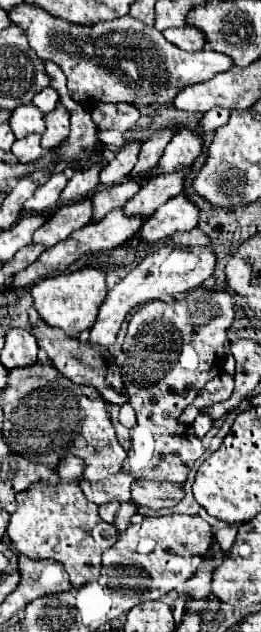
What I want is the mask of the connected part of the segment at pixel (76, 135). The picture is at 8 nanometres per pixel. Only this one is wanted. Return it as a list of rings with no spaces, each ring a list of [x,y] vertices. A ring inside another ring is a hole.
[[[45,62],[45,68],[47,68],[47,74],[49,74],[49,78],[51,78],[51,88],[59,92],[59,102],[65,104],[67,110],[71,112],[71,134],[69,134],[69,136],[65,138],[65,142],[61,142],[55,150],[49,150],[47,154],[43,154],[43,156],[37,160],[37,164],[39,164],[37,170],[49,170],[51,166],[57,166],[57,164],[61,164],[61,162],[73,166],[73,168],[79,170],[79,172],[81,172],[81,170],[87,170],[89,166],[93,166],[93,164],[99,162],[99,128],[97,128],[97,126],[93,124],[93,120],[91,120],[91,110],[85,108],[85,106],[81,106],[79,102],[75,102],[75,100],[69,96],[67,78],[65,78],[63,70],[61,70],[57,64],[53,64],[53,62]]]

